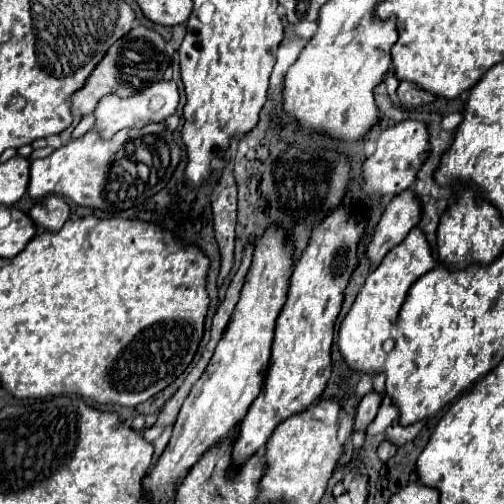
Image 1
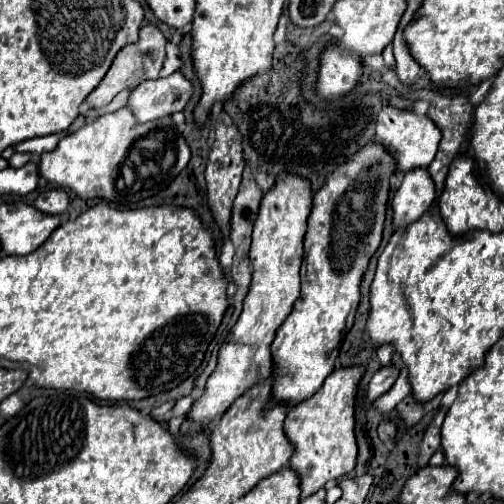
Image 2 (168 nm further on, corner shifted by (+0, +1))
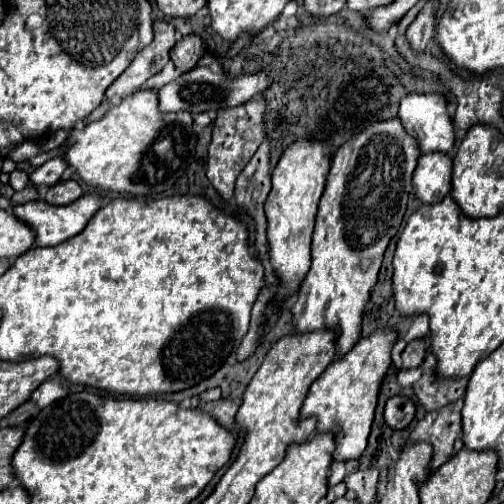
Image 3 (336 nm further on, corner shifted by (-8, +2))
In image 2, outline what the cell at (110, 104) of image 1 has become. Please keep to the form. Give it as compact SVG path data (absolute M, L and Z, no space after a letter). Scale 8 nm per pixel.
M176 71L170 77L142 81L138 87L134 87L128 107L138 123L146 123L176 111L184 111L192 93L194 85L180 71Z

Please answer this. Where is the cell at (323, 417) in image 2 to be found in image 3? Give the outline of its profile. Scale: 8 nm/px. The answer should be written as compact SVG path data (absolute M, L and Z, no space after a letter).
M380 330L380 334L374 334L372 338L360 338L344 358L334 360L320 374L320 378L312 384L304 400L300 418L314 416L318 420L316 432L334 436L336 440L336 448L332 454L334 462L350 462L354 458L358 460L366 450L370 426L374 420L378 390L392 362L390 352L392 352L394 340L396 340L396 334L392 330Z

